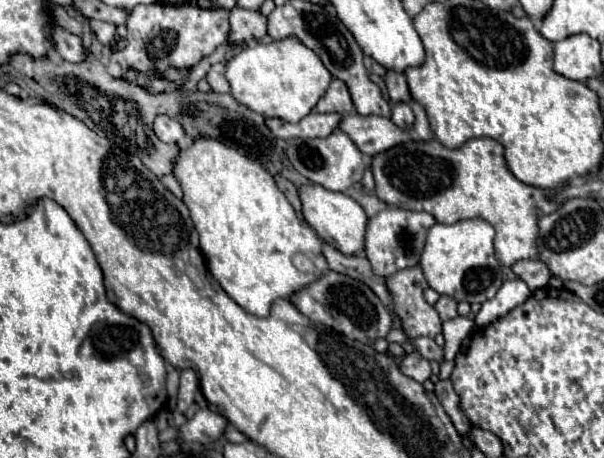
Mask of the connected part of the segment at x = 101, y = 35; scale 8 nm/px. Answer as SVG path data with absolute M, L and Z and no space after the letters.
M89 19L89 25L93 29L93 33L97 35L97 39L105 46L109 46L113 35L116 33L116 25L109 22L97 21L97 19Z

